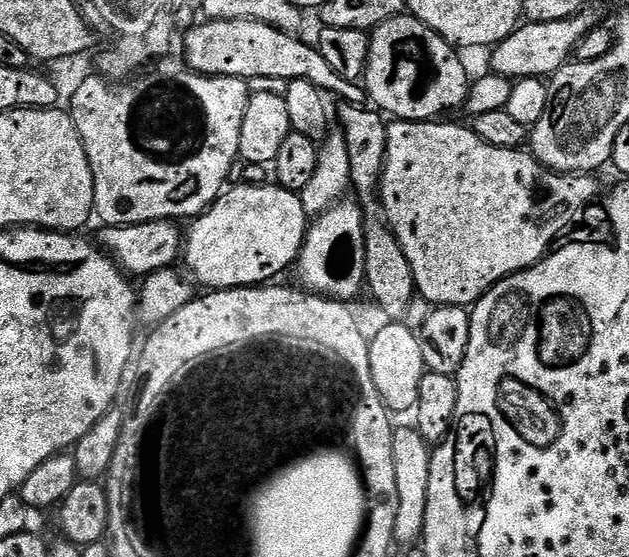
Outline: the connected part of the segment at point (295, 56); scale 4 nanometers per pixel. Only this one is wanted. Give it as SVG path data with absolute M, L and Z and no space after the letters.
M212 20L204 21L203 24L195 27L193 30L189 31L185 38L185 60L187 62L186 67L190 71L195 71L199 75L203 76L225 76L225 77L241 77L248 82L254 82L254 80L280 80L280 82L286 82L289 80L301 80L311 82L319 88L320 91L327 93L328 95L335 94L341 98L342 101L345 101L351 105L362 105L365 100L365 92L362 87L356 81L350 81L347 79L341 78L340 75L333 74L333 70L329 67L329 62L325 61L318 50L318 47L314 45L309 46L307 43L297 39L296 35L285 33L279 28L273 27L271 24L259 23L256 20Z

